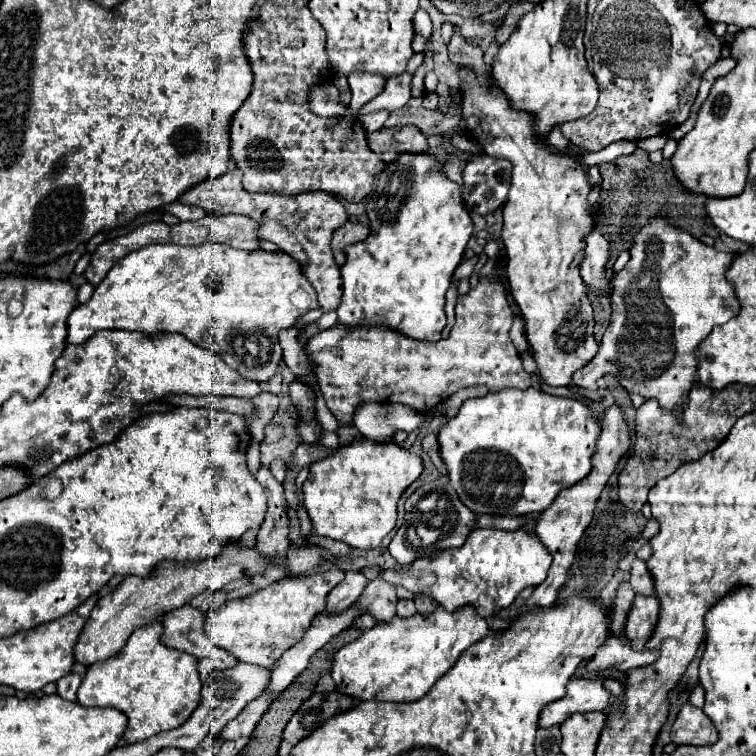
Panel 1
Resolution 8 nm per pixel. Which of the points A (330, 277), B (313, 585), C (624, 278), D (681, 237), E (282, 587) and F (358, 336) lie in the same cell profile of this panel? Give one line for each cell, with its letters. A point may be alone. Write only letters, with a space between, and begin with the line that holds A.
A
B E
C D
F

